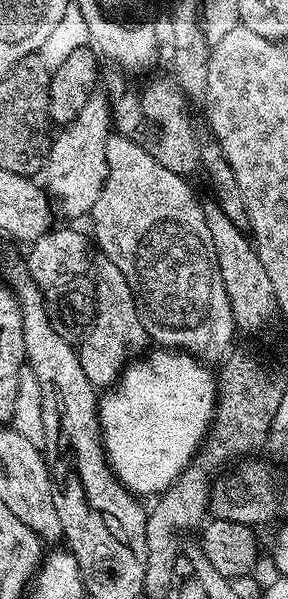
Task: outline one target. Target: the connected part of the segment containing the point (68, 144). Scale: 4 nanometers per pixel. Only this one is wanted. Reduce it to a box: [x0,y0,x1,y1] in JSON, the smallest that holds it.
[45,94,113,217]

